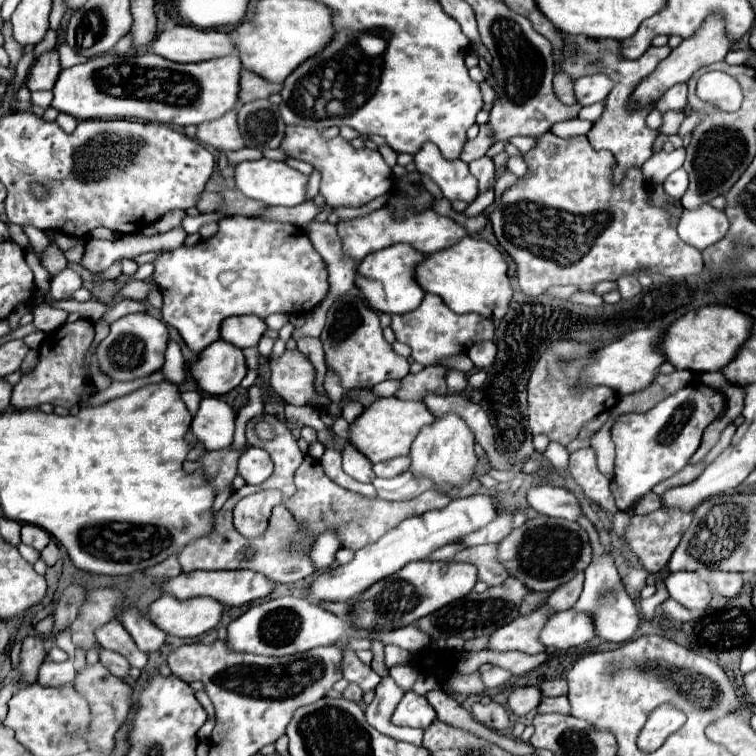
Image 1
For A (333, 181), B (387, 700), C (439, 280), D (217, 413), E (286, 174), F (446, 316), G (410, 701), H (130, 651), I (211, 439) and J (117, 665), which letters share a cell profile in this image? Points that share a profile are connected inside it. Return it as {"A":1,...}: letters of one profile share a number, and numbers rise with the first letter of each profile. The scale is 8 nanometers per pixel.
{"A":1,"B":2,"C":3,"D":4,"E":5,"F":6,"G":7,"H":8,"I":4,"J":9}

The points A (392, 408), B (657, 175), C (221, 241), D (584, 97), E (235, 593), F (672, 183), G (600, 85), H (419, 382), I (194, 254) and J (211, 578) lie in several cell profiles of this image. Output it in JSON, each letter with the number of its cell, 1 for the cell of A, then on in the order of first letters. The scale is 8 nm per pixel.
{"A":1,"B":2,"C":3,"D":4,"E":5,"F":6,"G":4,"H":7,"I":3,"J":5}

